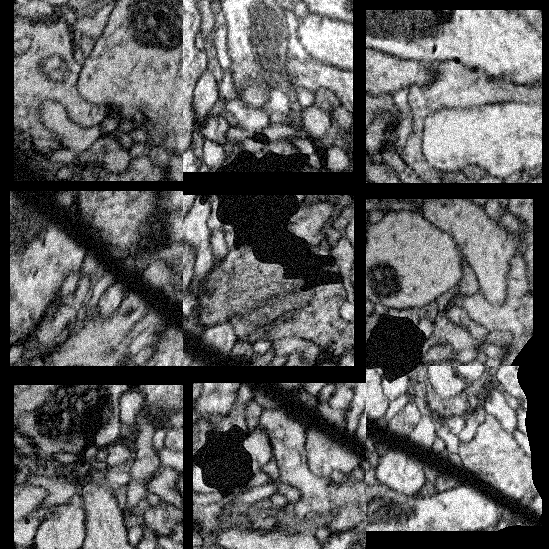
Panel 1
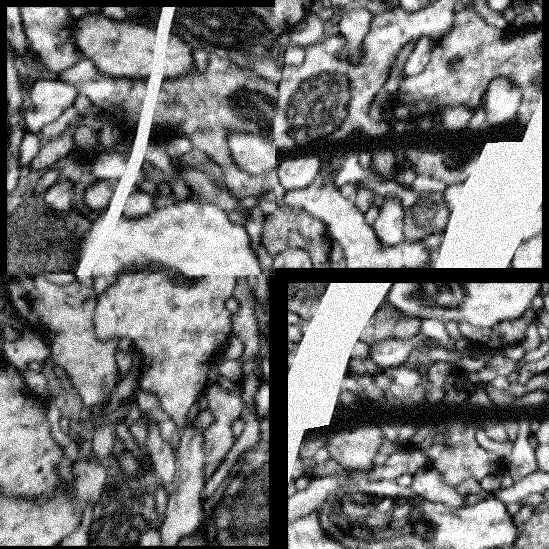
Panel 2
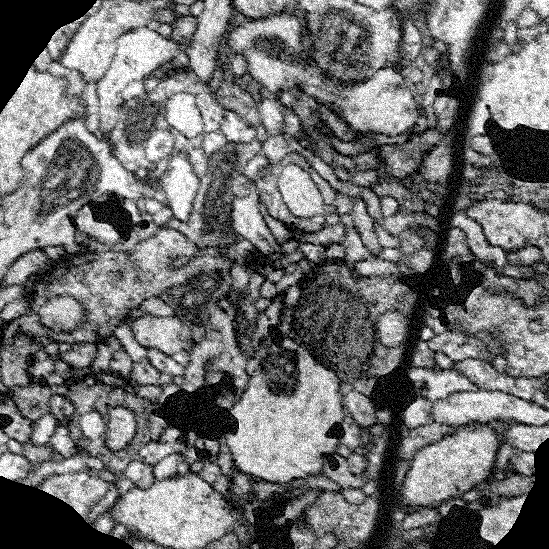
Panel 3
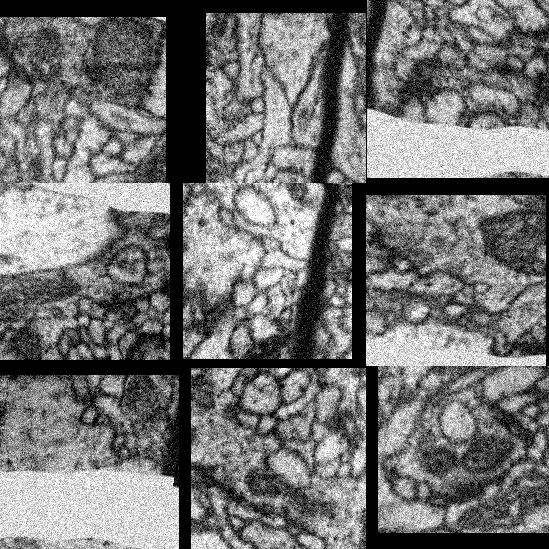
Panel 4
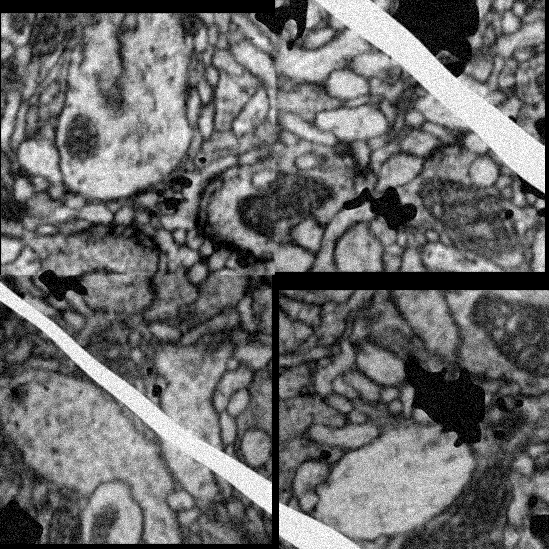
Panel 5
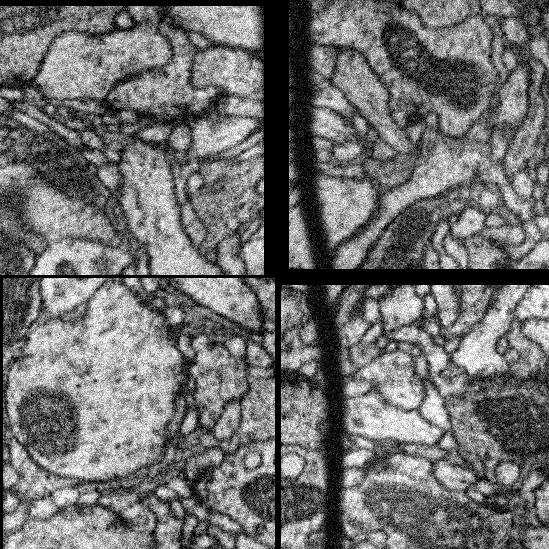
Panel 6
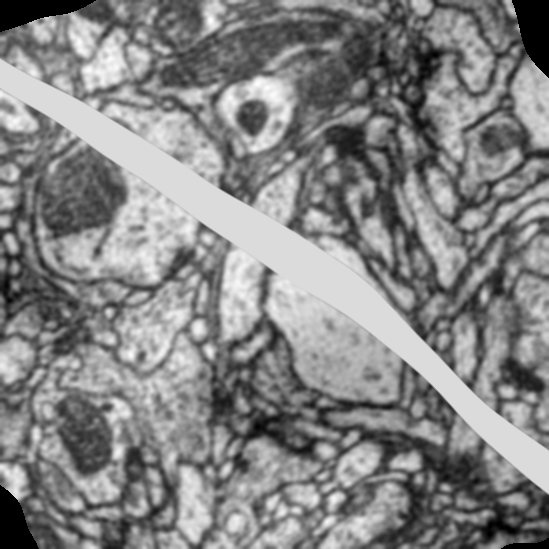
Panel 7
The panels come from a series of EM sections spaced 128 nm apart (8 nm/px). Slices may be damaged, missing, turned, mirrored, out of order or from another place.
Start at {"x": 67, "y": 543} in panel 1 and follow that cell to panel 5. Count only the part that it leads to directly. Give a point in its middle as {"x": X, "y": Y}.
{"x": 75, "y": 433}

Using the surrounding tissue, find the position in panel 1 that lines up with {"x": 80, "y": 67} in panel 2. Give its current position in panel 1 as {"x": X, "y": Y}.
{"x": 285, "y": 57}

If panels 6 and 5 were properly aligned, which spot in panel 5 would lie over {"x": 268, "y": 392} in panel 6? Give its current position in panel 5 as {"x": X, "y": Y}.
{"x": 293, "y": 92}

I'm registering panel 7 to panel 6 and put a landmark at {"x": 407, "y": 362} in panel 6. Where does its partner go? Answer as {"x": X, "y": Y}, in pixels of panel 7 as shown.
{"x": 286, "y": 516}

